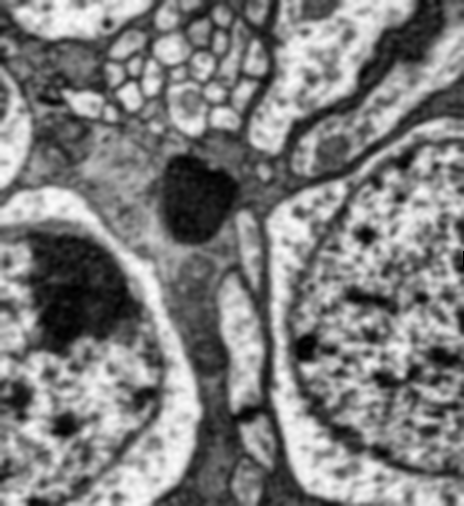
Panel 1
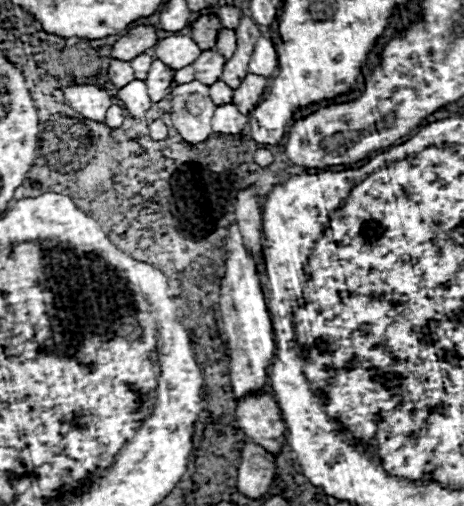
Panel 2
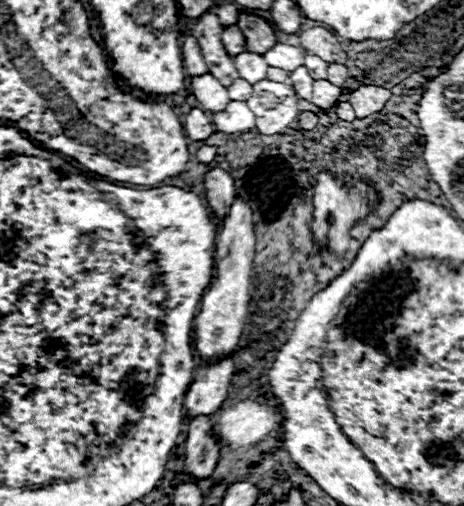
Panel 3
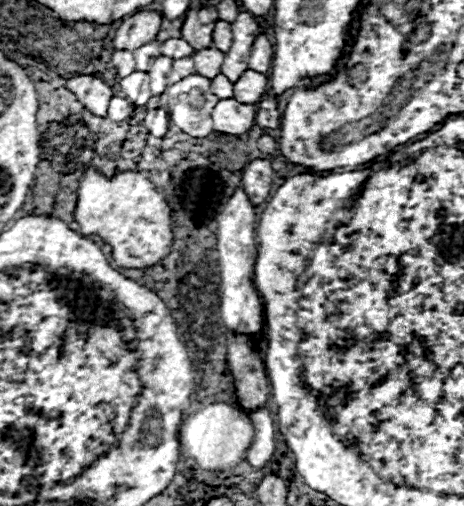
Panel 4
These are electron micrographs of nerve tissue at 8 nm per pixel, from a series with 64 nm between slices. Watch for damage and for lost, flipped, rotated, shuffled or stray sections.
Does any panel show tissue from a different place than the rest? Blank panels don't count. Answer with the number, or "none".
none

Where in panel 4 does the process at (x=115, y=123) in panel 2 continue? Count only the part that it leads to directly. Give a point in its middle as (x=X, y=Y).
(x=117, y=111)

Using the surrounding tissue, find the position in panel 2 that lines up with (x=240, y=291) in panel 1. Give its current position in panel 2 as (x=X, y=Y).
(x=245, y=289)

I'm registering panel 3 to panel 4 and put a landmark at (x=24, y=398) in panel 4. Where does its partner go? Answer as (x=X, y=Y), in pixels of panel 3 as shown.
(x=439, y=408)

